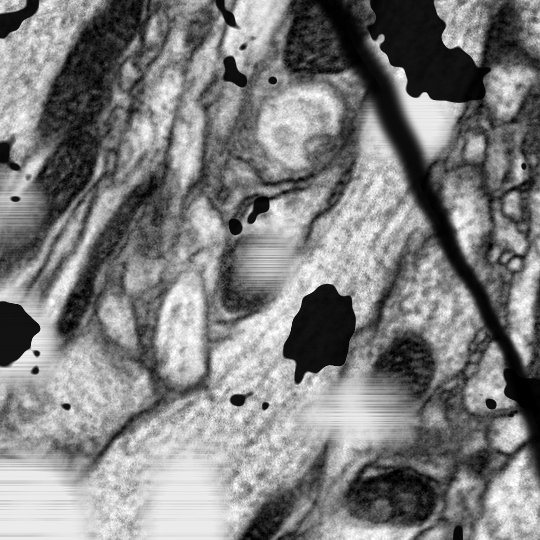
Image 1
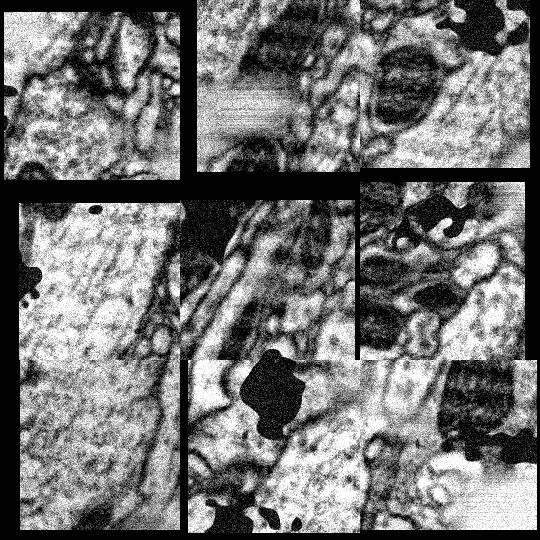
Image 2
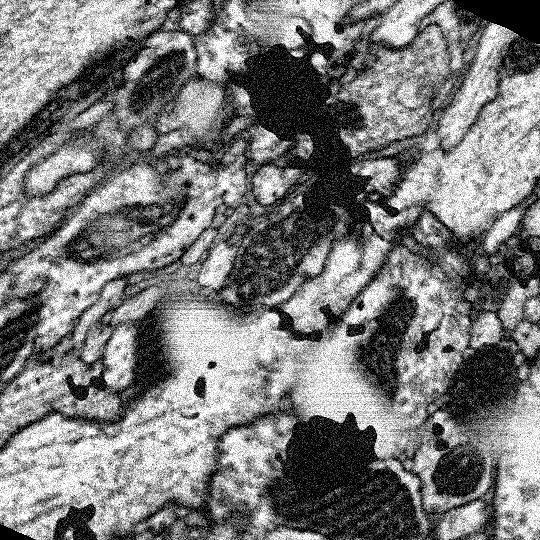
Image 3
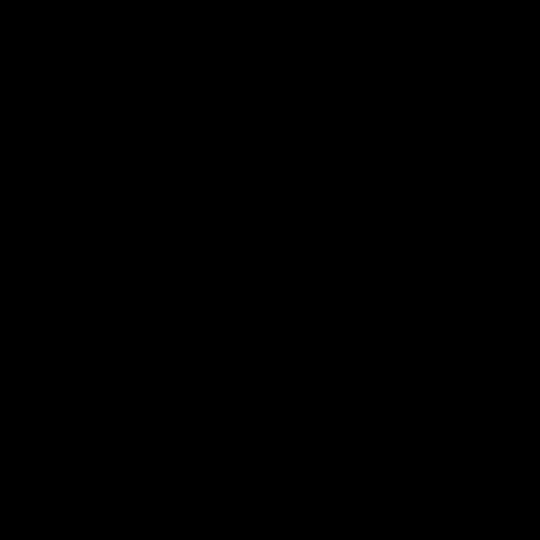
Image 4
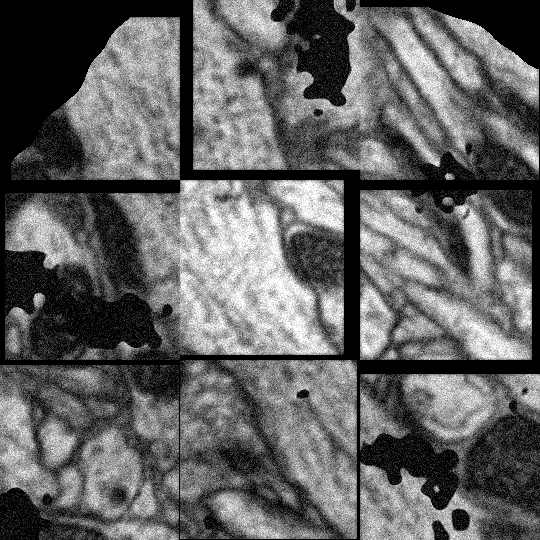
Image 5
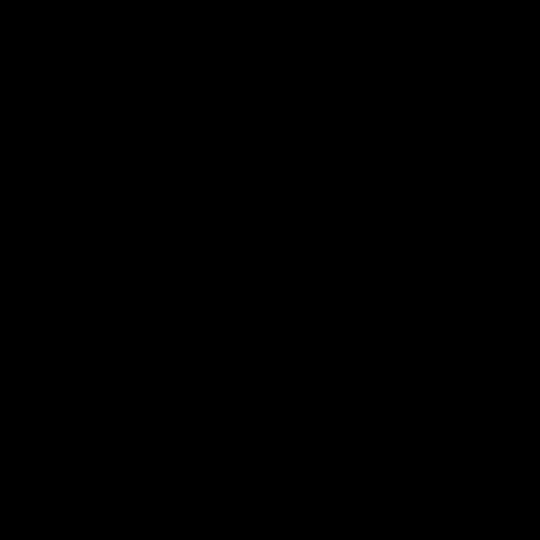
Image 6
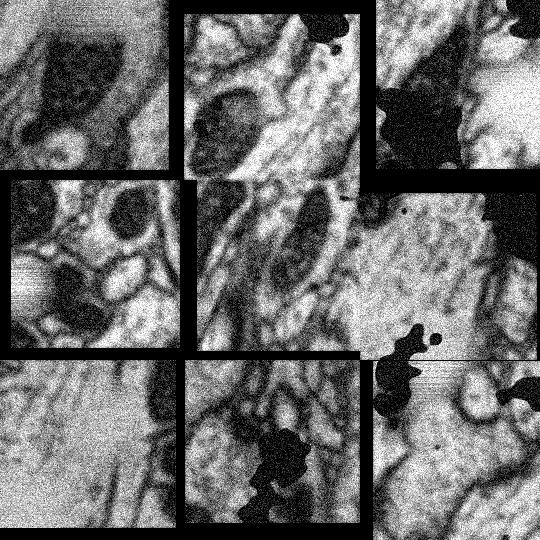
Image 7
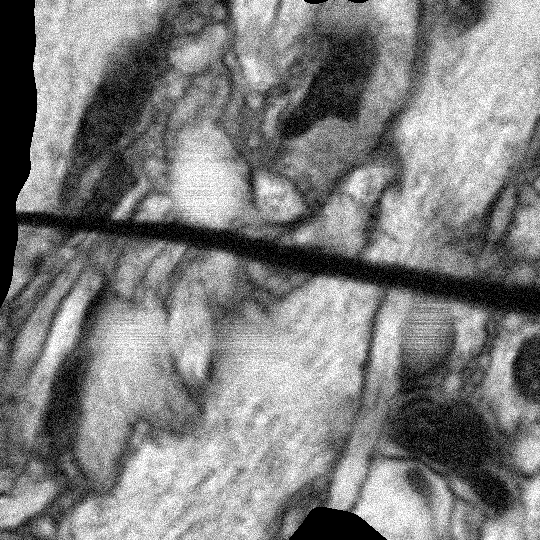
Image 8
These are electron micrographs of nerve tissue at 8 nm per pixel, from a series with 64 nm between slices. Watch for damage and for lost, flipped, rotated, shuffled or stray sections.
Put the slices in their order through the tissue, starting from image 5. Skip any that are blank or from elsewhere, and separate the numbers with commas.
5, 1, 2, 7, 8, 3

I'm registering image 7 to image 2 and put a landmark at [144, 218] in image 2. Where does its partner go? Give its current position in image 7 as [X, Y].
[461, 242]

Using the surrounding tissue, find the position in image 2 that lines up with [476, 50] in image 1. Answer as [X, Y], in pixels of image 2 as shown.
[164, 240]

